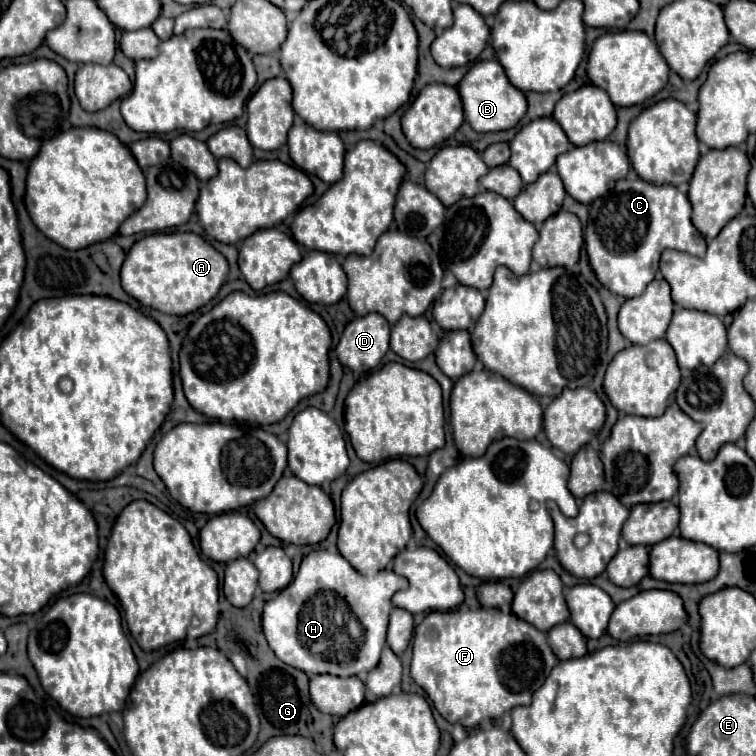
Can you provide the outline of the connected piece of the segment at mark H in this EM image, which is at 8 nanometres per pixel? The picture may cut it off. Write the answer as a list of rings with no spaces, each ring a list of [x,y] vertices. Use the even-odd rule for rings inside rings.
[[[314,550],[314,552],[310,552],[302,560],[300,570],[298,570],[296,578],[292,580],[292,584],[286,586],[276,598],[272,598],[264,606],[264,612],[262,612],[262,630],[264,630],[266,642],[274,650],[274,654],[280,660],[284,660],[284,664],[288,664],[292,668],[300,668],[306,674],[356,676],[360,672],[368,672],[368,670],[372,670],[378,664],[380,650],[382,650],[382,646],[386,642],[388,614],[392,610],[390,598],[394,596],[394,592],[404,590],[404,588],[408,588],[408,580],[404,580],[404,576],[394,574],[392,570],[382,570],[376,576],[366,578],[366,576],[358,574],[350,566],[350,562],[344,556],[340,556],[338,552],[330,554],[328,550]],[[350,610],[352,610],[352,614],[356,616],[356,620],[358,620],[358,624],[362,628],[360,642],[352,642],[352,636],[348,634],[348,622],[350,622],[350,618],[354,618],[350,614]]]

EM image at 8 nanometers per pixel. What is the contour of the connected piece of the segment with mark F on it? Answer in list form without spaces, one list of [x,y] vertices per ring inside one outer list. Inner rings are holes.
[[[496,608],[430,612],[430,614],[422,620],[422,624],[416,628],[416,632],[414,632],[412,650],[414,650],[414,654],[412,654],[412,668],[410,668],[412,680],[426,690],[426,694],[428,694],[430,700],[434,702],[434,708],[440,712],[440,716],[442,716],[444,720],[448,720],[450,724],[460,722],[460,724],[466,726],[466,728],[474,728],[474,726],[478,726],[482,720],[496,720],[496,718],[500,718],[504,712],[512,710],[514,706],[528,706],[530,700],[532,700],[532,694],[540,688],[540,684],[548,678],[550,670],[552,670],[552,668],[556,666],[556,662],[558,662],[558,658],[552,654],[552,650],[550,650],[550,646],[548,646],[548,640],[546,640],[546,634],[544,634],[544,632],[540,632],[540,630],[534,628],[532,624],[520,620],[518,616],[514,616],[514,614],[504,614],[504,612],[496,610]]]

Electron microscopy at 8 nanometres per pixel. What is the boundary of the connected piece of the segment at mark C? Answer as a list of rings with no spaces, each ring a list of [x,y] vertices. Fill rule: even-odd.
[[[620,180],[614,190],[594,200],[590,206],[590,220],[584,232],[590,266],[610,292],[624,298],[636,298],[652,282],[658,270],[658,248],[674,248],[702,258],[706,240],[690,222],[690,200],[676,186],[658,186],[636,180]]]

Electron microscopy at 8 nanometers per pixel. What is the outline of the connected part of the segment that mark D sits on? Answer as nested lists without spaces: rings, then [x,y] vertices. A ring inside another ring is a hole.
[[[366,314],[366,316],[360,316],[360,318],[354,318],[352,322],[346,324],[344,332],[342,332],[342,338],[336,346],[336,356],[340,360],[342,366],[348,366],[352,372],[370,372],[374,370],[382,356],[388,352],[388,336],[390,336],[390,324],[386,322],[384,316],[380,314]]]

